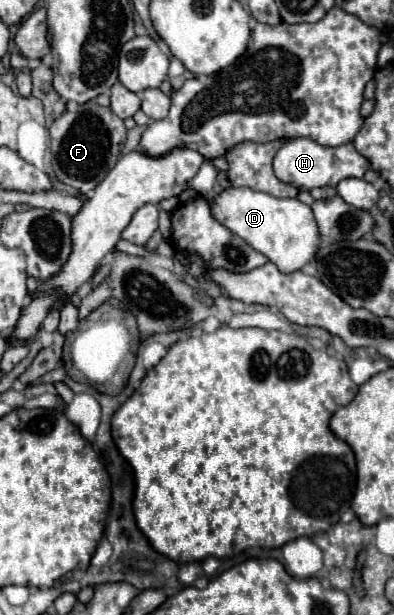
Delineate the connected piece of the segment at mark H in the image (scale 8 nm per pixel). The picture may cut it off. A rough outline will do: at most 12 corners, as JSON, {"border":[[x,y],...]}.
{"border":[[289,140],[275,176],[301,190],[363,178],[371,168],[353,142],[337,148]]}

